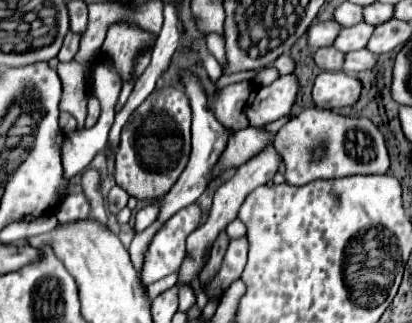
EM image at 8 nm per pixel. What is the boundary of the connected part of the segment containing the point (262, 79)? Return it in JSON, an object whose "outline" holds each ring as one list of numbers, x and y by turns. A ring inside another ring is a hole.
{"outline":[[267,66,267,68,263,68,263,70,257,74,257,78,255,78,253,82,259,84,259,86,267,86,267,84,271,84,271,82,277,80,277,78,279,78,279,72,277,72,275,68]]}

